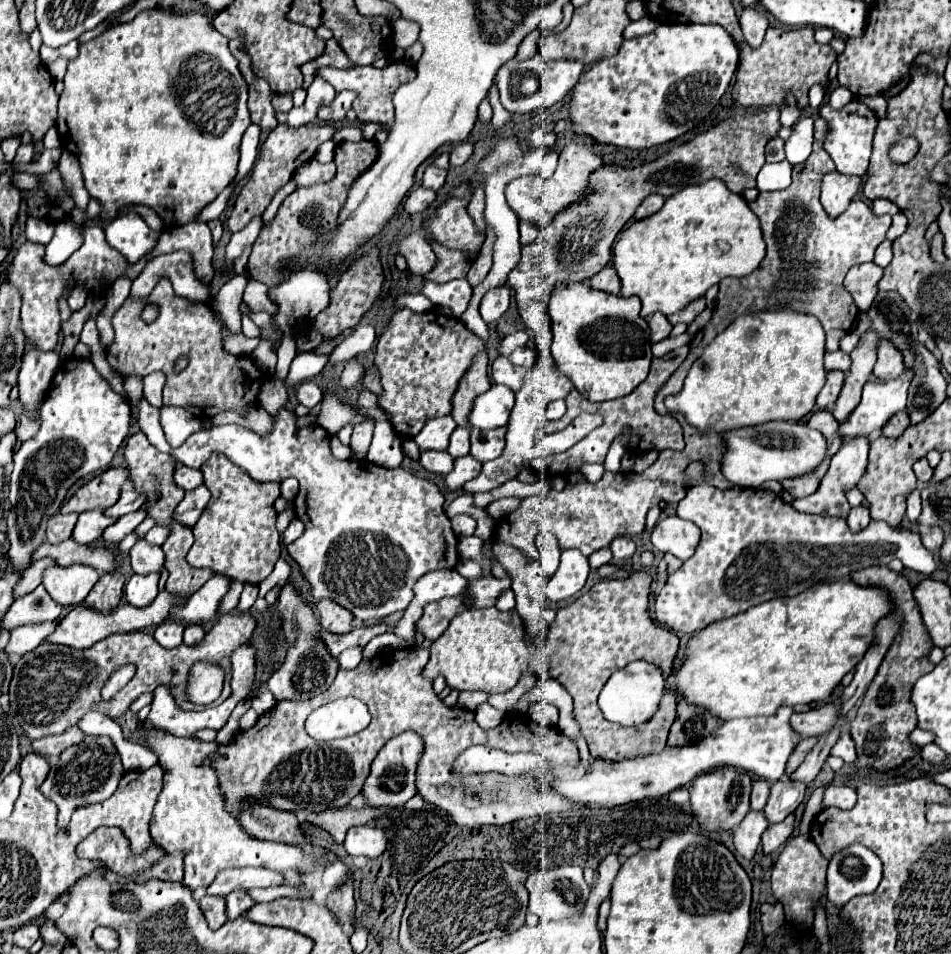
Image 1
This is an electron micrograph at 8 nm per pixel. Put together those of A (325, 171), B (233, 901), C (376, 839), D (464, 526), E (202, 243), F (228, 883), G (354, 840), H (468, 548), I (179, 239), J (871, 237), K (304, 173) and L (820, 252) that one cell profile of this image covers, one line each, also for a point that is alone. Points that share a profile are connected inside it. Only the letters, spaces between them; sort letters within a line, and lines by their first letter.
A K
B
C G
D
E I
F
H
J L

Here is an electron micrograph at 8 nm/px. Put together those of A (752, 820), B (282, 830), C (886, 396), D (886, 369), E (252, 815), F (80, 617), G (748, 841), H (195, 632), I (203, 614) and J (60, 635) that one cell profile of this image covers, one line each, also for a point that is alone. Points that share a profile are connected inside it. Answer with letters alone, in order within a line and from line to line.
A G
B E
C
D
F J
H
I

